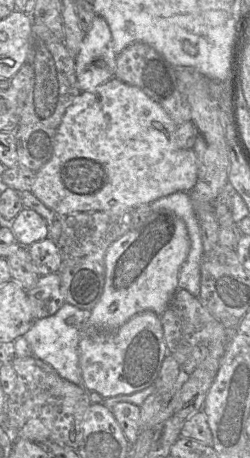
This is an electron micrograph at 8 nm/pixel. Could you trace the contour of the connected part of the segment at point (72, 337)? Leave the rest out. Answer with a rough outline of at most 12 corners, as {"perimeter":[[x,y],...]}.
{"perimeter":[[64,303],[23,335],[33,356],[82,385],[90,312]]}

